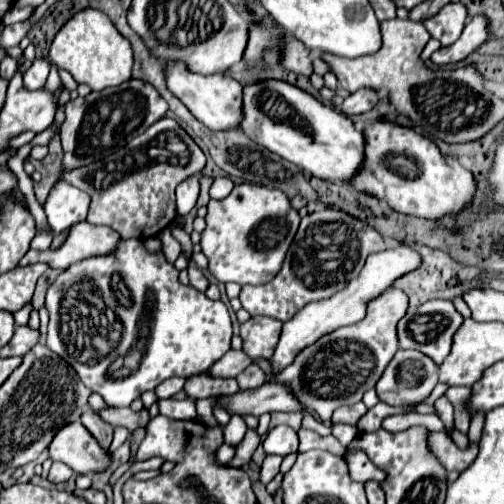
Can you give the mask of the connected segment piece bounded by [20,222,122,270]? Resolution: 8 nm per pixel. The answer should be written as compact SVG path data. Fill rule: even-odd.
M78 222L72 226L70 236L58 250L28 250L20 260L20 266L28 266L34 262L48 262L50 268L66 270L68 266L94 258L94 256L108 256L118 250L120 234L108 226L94 226L90 222Z

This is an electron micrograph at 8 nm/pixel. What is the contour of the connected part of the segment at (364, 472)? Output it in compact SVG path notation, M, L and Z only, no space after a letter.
M354 448L354 450L346 452L344 460L348 464L352 480L358 480L358 482L378 480L378 482L382 482L386 478L386 473L380 470L380 468L376 468L372 464L372 460L366 456L366 452L360 450L360 448Z

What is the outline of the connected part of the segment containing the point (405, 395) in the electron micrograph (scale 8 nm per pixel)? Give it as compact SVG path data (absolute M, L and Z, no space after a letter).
M398 350L378 380L376 392L380 402L408 406L422 402L434 390L436 382L438 368L428 356L416 350Z

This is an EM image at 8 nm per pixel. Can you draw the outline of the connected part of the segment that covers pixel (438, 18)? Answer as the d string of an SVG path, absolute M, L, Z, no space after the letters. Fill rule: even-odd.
M450 2L438 14L426 18L422 24L426 26L426 30L430 32L432 38L440 40L442 46L446 46L460 38L462 28L466 24L466 10L460 2L458 4Z

